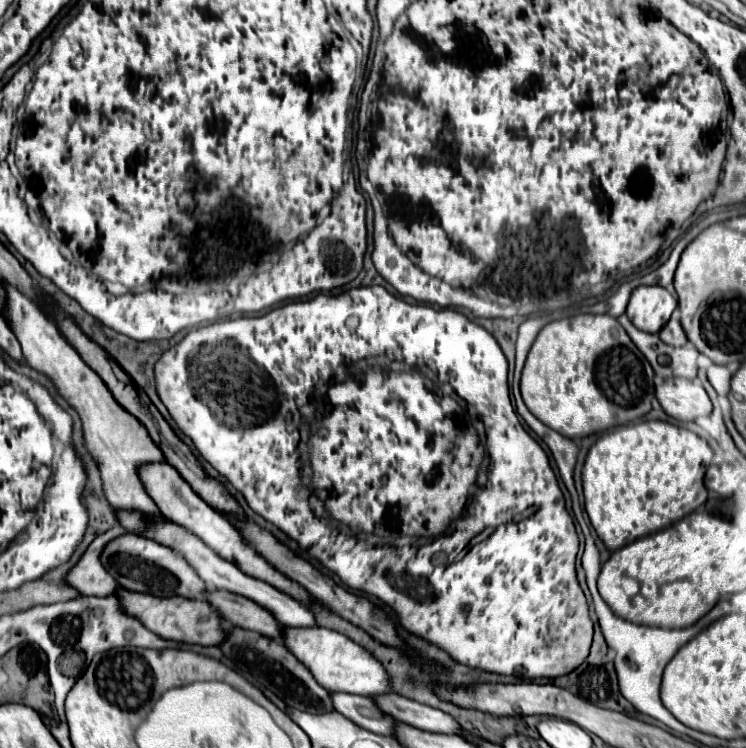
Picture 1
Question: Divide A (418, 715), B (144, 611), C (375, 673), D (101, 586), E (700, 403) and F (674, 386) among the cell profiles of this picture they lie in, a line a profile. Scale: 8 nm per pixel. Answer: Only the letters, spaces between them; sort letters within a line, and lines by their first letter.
A
B
C
D
E F

